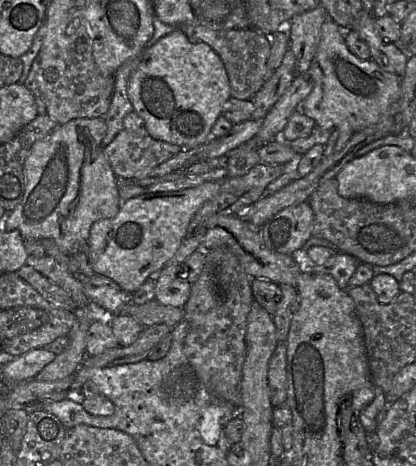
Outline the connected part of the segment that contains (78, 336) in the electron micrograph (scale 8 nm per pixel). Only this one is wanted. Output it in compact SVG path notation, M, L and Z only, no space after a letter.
M89 306L77 308L76 321L68 334L67 347L35 377L37 381L58 381L74 375L86 358L86 333L93 322Z

